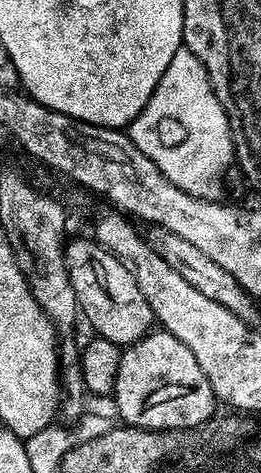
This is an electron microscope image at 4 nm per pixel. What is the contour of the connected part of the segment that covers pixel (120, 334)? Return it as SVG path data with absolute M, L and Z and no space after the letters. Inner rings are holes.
M69 240L64 250L70 283L74 287L76 303L83 320L84 317L88 320L95 336L110 339L110 343L115 345L127 347L135 341L141 341L154 325L146 295L138 291L138 283L134 283L134 275L130 275L126 265L97 245L95 240L87 240Z

